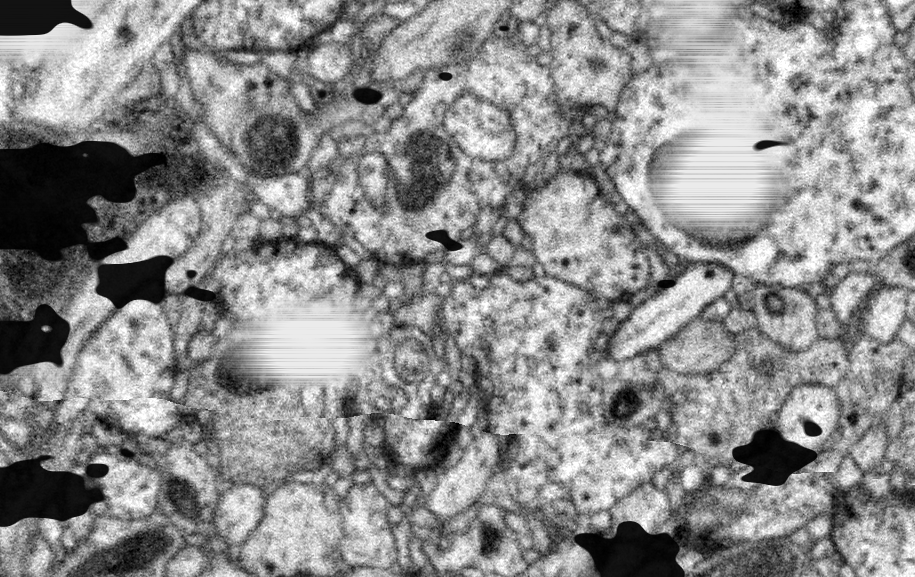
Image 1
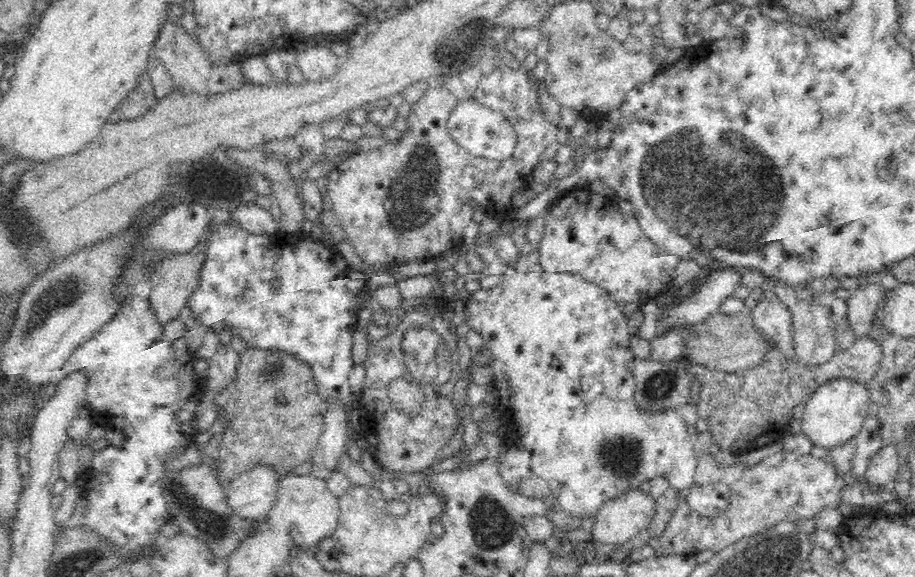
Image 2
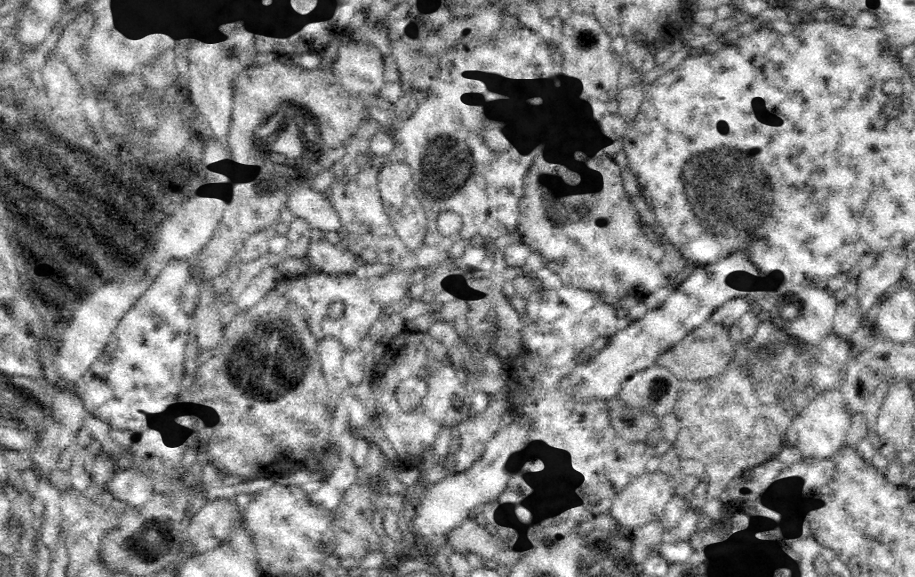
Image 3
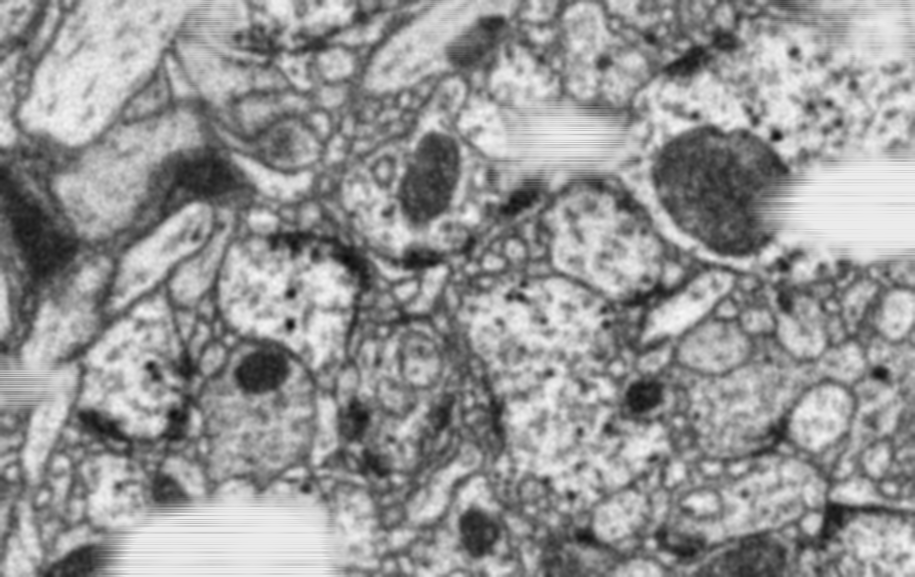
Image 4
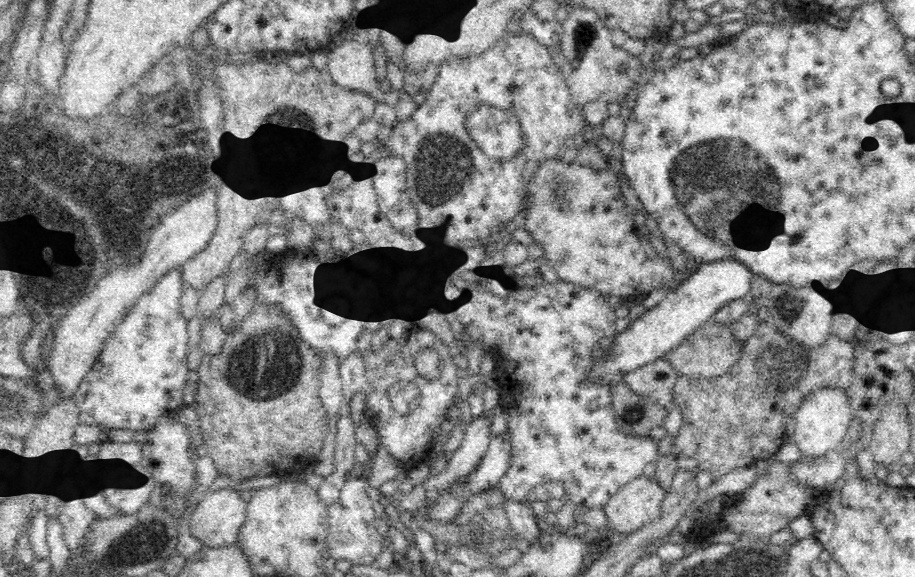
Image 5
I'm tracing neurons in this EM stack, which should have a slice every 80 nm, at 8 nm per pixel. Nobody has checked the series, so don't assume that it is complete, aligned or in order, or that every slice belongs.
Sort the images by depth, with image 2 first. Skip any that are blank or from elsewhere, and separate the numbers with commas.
2, 4, 1, 5, 3

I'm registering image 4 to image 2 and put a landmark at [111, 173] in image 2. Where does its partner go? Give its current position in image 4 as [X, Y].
[122, 171]

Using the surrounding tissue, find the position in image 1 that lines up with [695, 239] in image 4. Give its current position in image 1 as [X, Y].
[682, 237]

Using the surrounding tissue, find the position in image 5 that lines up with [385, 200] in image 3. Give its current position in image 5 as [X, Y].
[385, 200]

